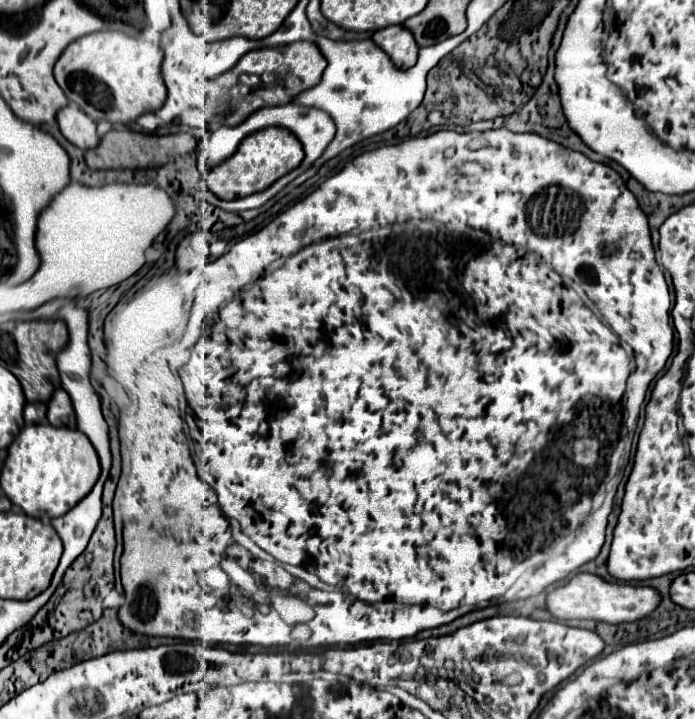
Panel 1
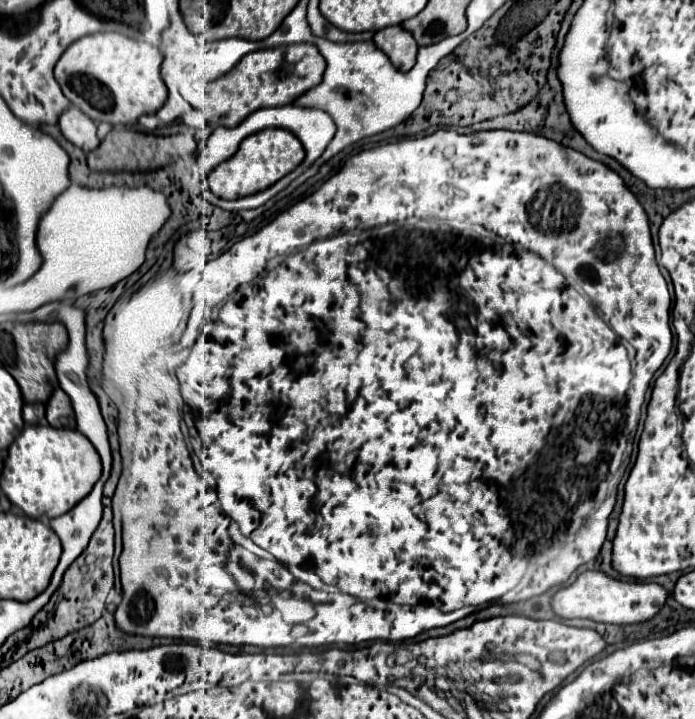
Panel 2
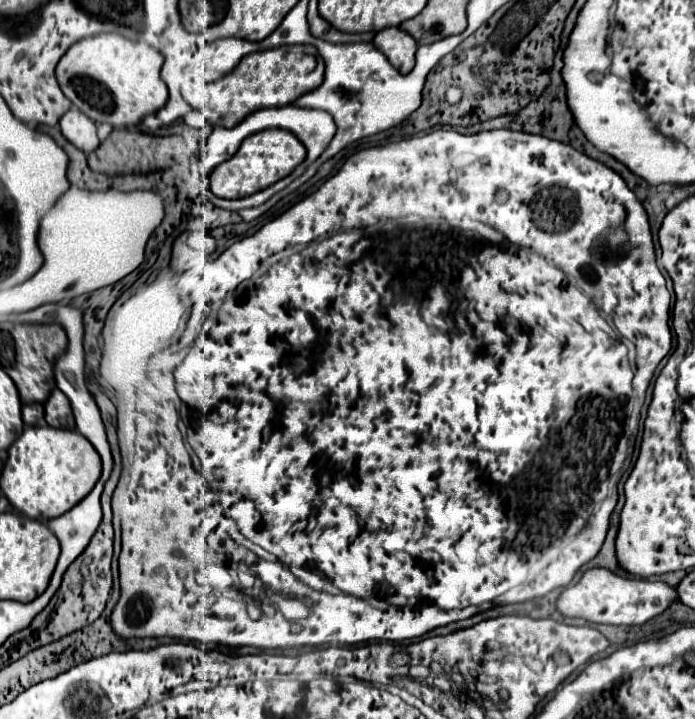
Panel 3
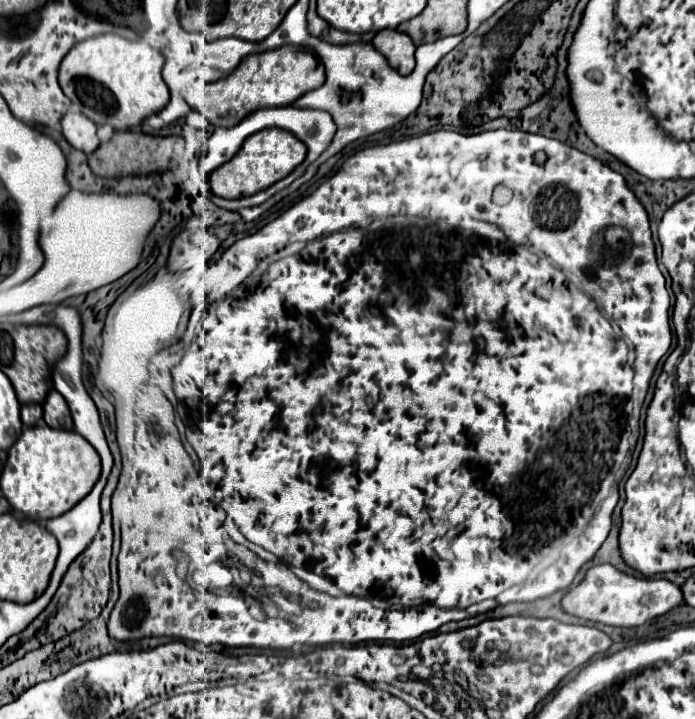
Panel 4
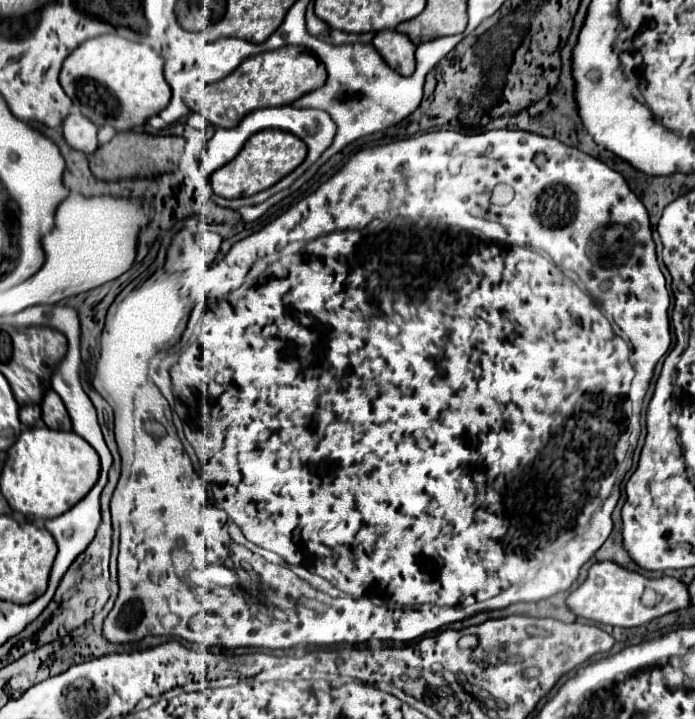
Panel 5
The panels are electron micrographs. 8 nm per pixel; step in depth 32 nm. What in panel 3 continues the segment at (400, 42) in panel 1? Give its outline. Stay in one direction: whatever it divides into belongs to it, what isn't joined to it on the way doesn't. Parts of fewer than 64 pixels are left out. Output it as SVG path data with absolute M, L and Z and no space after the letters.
M384 28L384 32L376 32L374 46L384 52L390 64L402 74L408 74L414 68L414 54L418 44L412 40L412 36L408 36L408 32L400 28Z

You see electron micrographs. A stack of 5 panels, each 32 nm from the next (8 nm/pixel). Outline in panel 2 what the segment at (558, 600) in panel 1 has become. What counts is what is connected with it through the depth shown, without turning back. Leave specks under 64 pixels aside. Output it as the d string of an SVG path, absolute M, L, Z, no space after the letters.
M582 572L578 578L562 586L550 600L550 606L558 618L588 618L606 624L634 624L652 618L664 604L668 592L658 584L636 584L630 580L610 578L602 572Z

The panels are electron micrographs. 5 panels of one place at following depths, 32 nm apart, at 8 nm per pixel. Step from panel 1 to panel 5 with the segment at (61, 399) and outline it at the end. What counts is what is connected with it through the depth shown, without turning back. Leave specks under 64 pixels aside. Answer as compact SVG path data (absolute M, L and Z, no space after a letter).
M54 390L44 394L42 420L52 430L72 430L72 422L70 422L70 416L68 416L68 410L64 408L64 402L60 402L60 396Z

